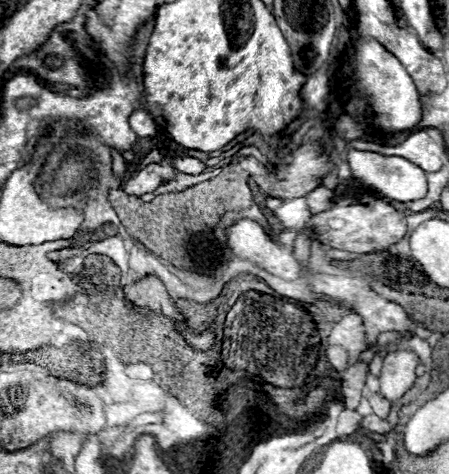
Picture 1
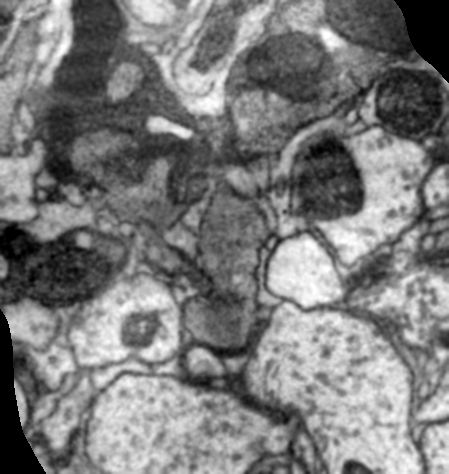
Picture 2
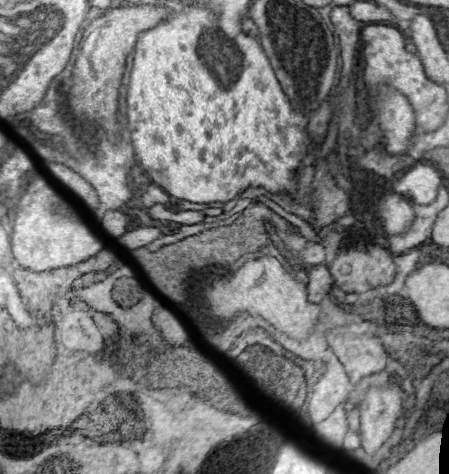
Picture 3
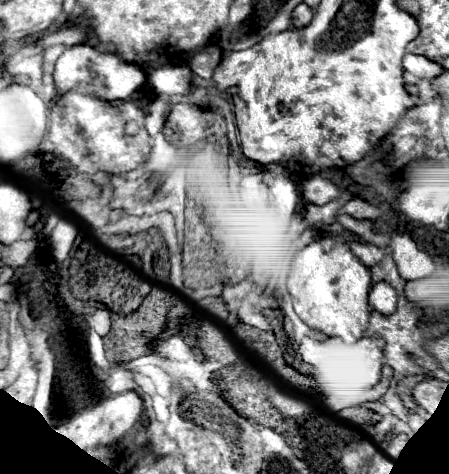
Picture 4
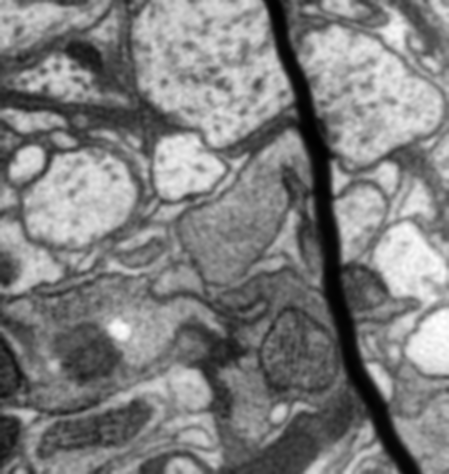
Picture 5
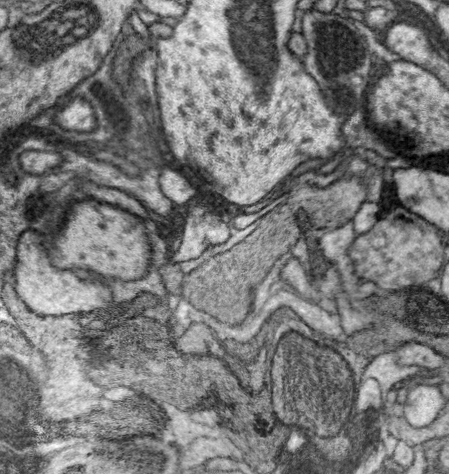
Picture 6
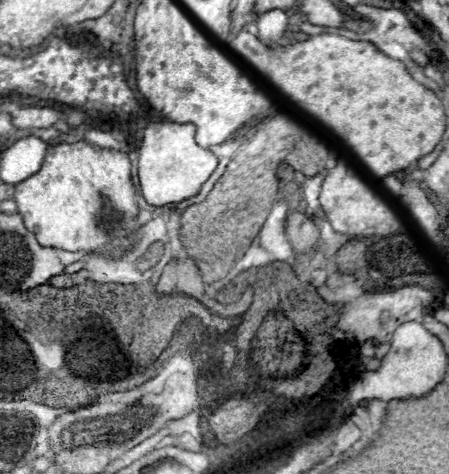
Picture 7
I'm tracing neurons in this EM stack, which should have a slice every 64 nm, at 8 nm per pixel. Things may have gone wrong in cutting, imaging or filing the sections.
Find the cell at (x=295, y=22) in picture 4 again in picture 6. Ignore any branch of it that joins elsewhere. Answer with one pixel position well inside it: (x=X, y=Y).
(x=299, y=45)

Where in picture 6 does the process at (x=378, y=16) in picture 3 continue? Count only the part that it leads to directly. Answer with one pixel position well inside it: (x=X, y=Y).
(x=378, y=17)

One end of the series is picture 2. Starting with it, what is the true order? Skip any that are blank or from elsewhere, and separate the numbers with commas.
2, 7, 5, 4, 6, 1, 3

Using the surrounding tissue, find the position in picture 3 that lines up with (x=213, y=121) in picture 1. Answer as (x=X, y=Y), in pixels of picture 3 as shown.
(x=213, y=173)

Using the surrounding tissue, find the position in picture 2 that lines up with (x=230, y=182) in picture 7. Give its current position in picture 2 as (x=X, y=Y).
(x=247, y=271)

